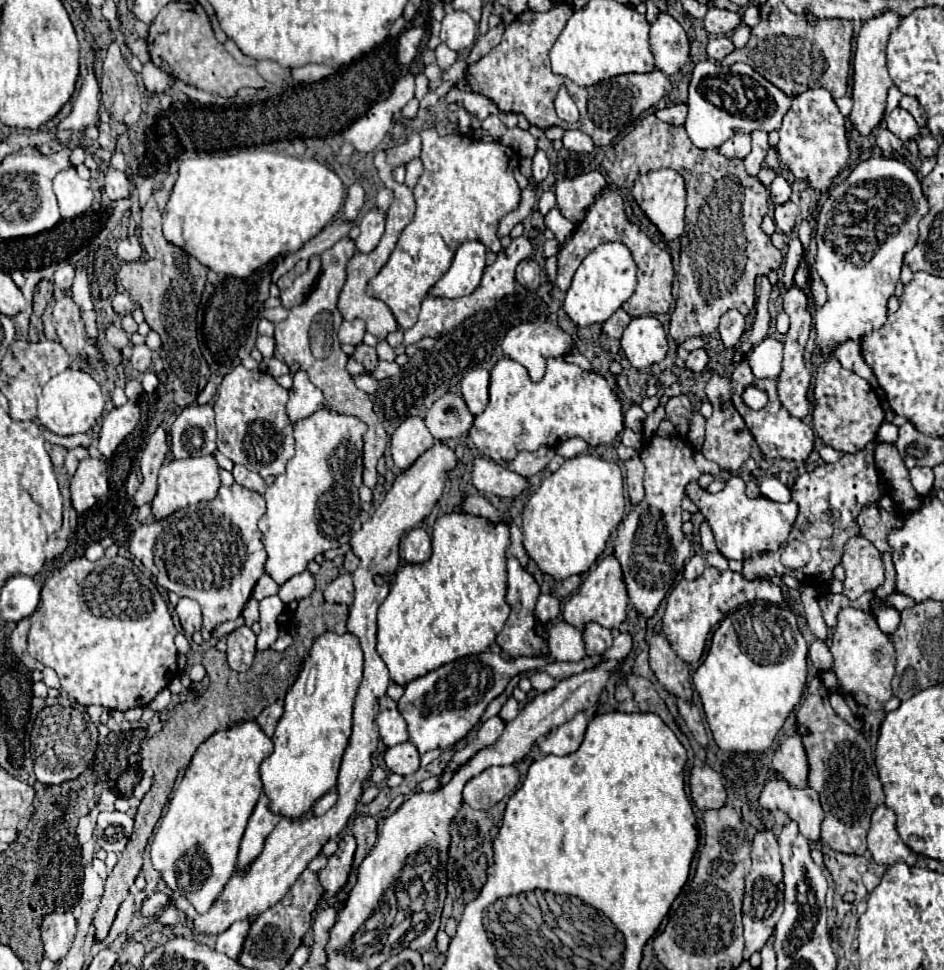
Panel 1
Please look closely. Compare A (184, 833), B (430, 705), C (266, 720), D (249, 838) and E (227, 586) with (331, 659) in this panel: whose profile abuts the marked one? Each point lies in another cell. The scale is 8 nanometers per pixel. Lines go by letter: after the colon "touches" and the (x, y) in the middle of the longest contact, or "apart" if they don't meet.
A: touches (261, 764)
B: apart
C: touches (279, 718)
D: touches (269, 805)
E: apart

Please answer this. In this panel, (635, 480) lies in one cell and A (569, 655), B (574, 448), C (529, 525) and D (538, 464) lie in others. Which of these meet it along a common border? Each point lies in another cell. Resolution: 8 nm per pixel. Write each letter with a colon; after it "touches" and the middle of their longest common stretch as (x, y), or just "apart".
A: apart
B: apart
C: touches (625, 485)
D: apart

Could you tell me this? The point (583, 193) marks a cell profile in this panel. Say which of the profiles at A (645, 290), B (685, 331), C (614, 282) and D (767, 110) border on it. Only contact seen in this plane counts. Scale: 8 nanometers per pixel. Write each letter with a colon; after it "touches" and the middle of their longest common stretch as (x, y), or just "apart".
A: touches (590, 203)
B: touches (605, 176)
C: apart
D: apart

